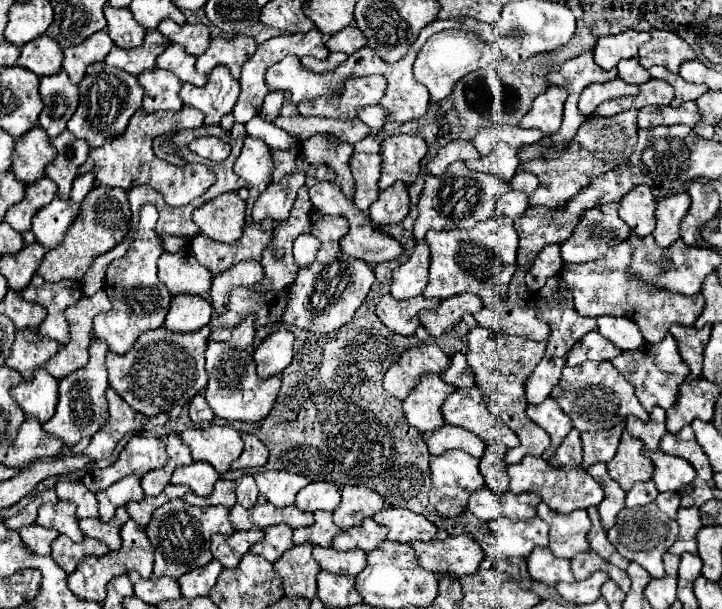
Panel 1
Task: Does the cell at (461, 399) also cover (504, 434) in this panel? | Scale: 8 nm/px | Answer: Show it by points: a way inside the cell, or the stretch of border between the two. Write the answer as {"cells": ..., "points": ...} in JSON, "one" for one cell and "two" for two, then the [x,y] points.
{"cells":"one","points":[[478,426]]}

